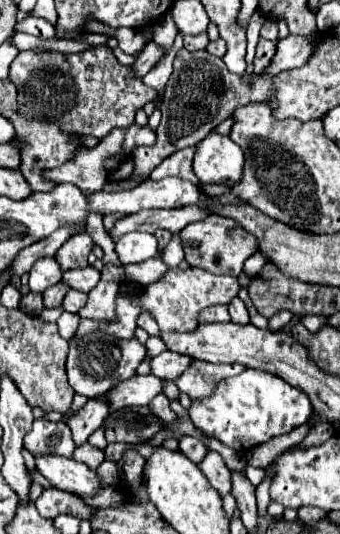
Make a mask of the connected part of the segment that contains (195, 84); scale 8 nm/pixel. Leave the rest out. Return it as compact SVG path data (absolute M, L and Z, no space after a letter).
M179 49L173 61L173 73L165 87L165 97L161 105L161 123L157 127L157 143L149 149L133 151L135 173L151 173L165 157L181 151L185 147L197 145L205 135L213 131L221 121L233 115L233 111L241 105L253 101L269 99L271 79L257 75L253 87L247 85L247 77L239 79L237 75L229 73L223 59L213 57L207 51L187 51Z

